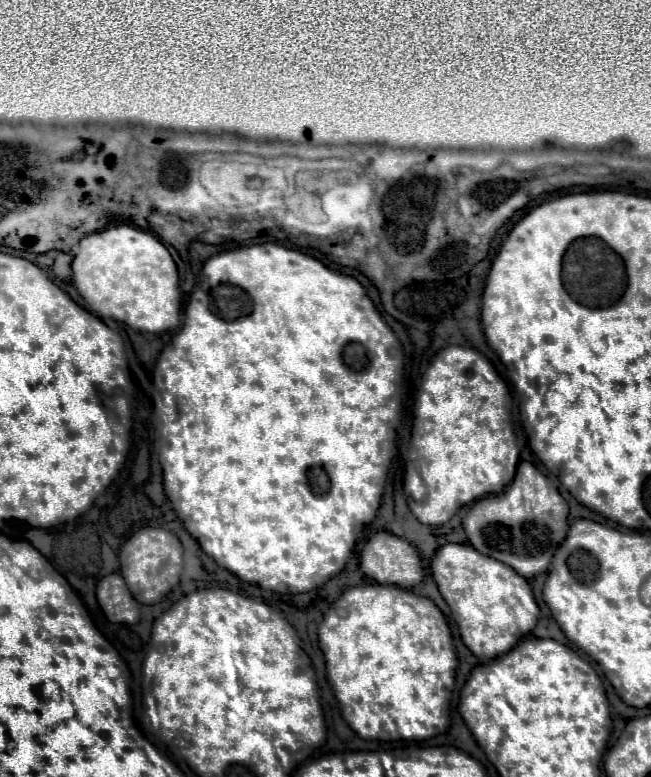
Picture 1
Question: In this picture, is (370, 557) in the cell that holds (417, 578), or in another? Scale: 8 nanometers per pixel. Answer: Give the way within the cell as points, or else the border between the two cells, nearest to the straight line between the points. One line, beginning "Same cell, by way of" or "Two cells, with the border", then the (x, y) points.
Same cell, by way of (380, 573)

